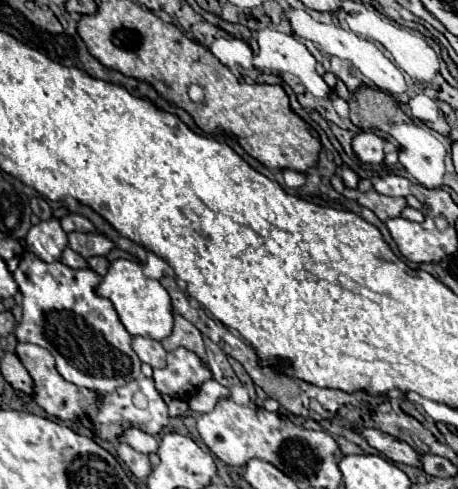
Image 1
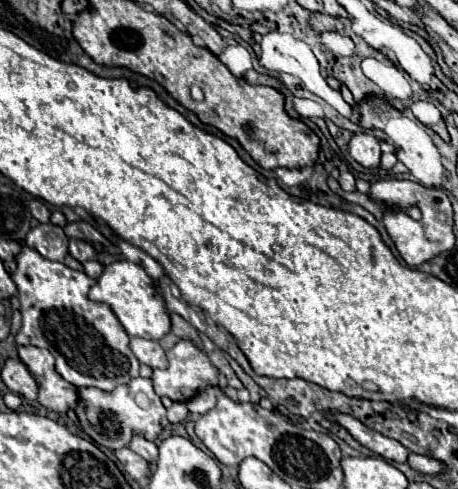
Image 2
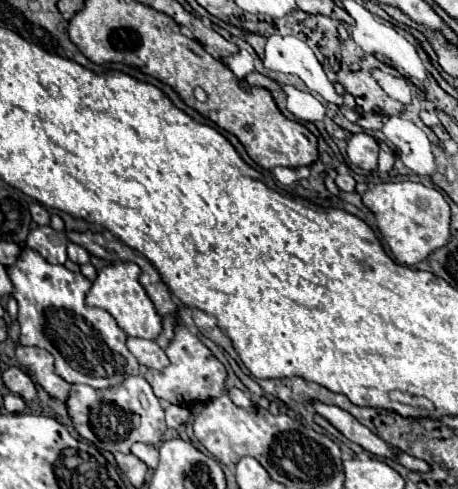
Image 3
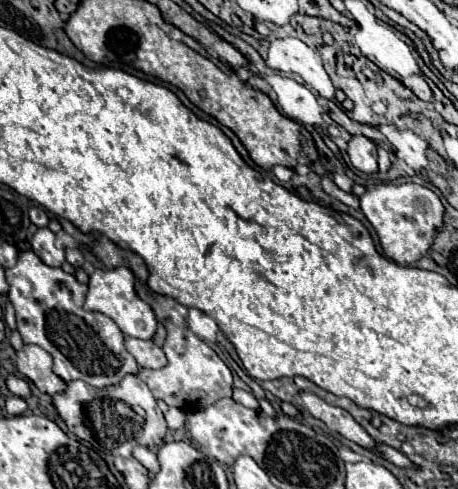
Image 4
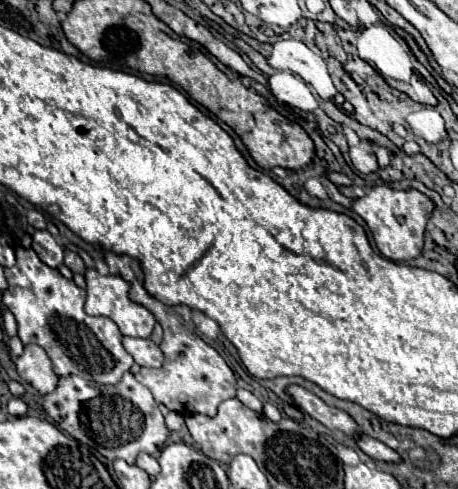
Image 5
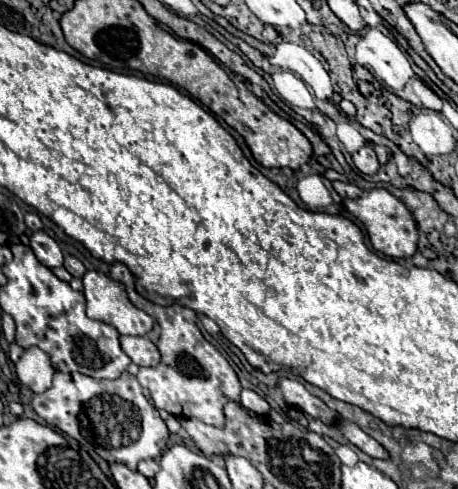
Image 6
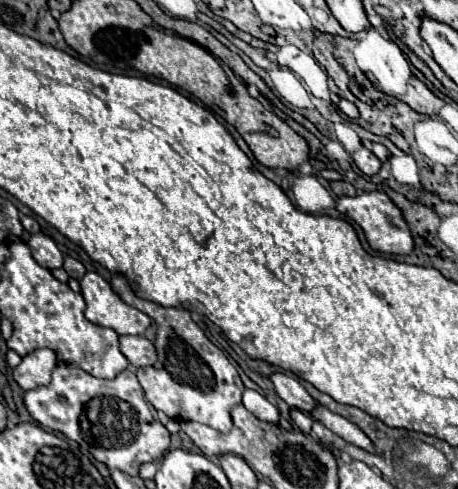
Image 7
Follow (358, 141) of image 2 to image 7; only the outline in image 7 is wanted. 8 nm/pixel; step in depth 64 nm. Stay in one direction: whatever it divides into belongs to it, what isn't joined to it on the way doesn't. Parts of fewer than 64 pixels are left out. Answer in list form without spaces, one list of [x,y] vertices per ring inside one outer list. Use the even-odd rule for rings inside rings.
[[[364,146],[358,148],[358,150],[352,154],[352,160],[356,162],[356,166],[358,166],[366,176],[374,176],[374,174],[380,170],[380,160],[378,160],[370,150],[366,150]]]

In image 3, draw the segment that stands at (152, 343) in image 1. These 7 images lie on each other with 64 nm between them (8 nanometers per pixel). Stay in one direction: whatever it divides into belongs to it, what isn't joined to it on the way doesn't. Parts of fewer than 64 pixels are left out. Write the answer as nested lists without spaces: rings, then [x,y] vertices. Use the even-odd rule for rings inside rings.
[[[128,338],[126,342],[128,350],[136,356],[136,360],[148,368],[164,368],[168,364],[166,352],[154,342],[154,340],[142,340],[142,338]]]

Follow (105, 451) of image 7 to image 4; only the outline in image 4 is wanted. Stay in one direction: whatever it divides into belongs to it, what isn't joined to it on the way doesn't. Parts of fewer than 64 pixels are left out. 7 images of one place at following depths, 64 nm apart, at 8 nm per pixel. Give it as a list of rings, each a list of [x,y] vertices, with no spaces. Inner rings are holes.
[[[134,374],[122,378],[120,384],[108,388],[92,388],[82,380],[66,382],[66,390],[52,396],[52,404],[68,430],[80,440],[92,444],[96,452],[130,458],[136,446],[158,450],[164,444],[168,426],[150,388]]]

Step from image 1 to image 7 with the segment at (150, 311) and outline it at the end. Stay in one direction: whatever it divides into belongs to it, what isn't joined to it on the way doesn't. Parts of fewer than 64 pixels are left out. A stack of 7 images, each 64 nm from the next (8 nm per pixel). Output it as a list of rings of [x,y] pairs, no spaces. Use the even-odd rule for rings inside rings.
[[[86,272],[80,280],[80,288],[86,300],[84,316],[92,324],[112,328],[118,334],[144,334],[150,326],[150,318],[114,294],[100,274]]]

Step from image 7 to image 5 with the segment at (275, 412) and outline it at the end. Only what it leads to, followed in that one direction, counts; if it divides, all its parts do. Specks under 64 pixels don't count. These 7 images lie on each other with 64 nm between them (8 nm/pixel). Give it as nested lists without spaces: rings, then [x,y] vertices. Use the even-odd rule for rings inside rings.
[[[238,390],[238,400],[244,404],[244,406],[248,406],[250,410],[256,410],[256,412],[262,412],[262,400],[258,400],[256,398],[256,394],[252,394],[252,392],[248,392],[248,390]]]

